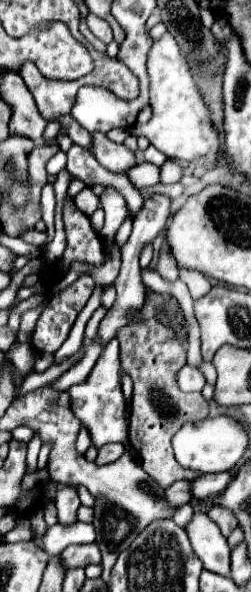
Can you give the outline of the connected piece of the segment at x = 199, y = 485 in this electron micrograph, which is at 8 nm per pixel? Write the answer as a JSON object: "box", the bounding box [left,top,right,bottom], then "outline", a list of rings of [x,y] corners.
{"box":[190,471,234,499],"outline":[[[234,471],[204,475],[204,477],[200,477],[200,479],[196,479],[196,481],[190,483],[192,499],[204,499],[204,497],[208,497],[212,493],[224,491],[232,479],[234,479]]]}

